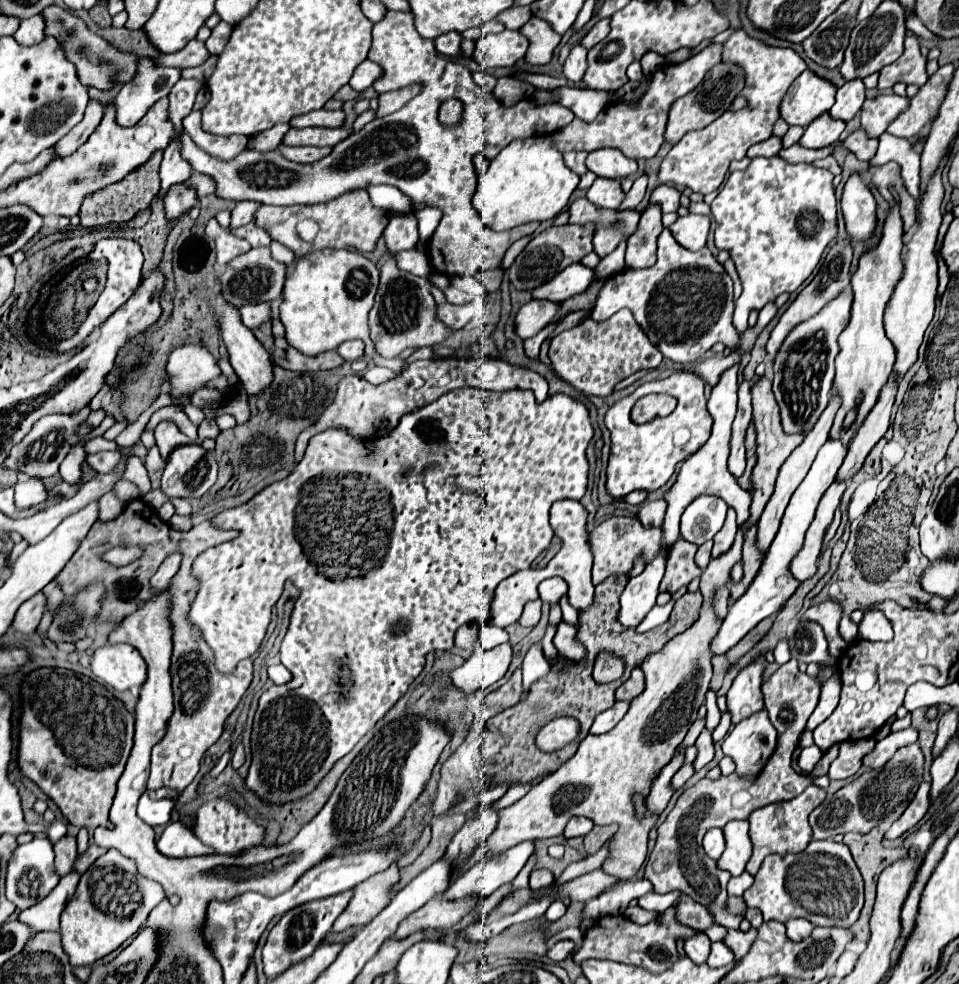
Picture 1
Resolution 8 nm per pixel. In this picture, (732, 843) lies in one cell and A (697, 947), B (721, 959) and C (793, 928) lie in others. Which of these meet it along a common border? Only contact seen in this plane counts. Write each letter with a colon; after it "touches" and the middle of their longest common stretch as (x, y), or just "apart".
A: apart
B: apart
C: apart

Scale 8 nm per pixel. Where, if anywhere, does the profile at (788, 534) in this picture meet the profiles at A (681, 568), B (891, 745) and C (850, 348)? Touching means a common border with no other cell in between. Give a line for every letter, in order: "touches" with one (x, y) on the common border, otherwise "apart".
A: apart
B: apart
C: touches (839, 439)

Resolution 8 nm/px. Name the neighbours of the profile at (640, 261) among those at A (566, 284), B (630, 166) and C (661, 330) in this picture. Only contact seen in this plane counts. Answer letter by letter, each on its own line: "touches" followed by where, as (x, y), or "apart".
A: apart
B: apart
C: touches (656, 255)

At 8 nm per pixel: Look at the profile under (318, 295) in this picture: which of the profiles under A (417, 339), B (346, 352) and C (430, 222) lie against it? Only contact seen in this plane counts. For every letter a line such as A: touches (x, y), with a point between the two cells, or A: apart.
A: touches (374, 302)
B: touches (347, 340)
C: apart

